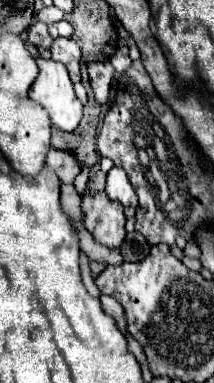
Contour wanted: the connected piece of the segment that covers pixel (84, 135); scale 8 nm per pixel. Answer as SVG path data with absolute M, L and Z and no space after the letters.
M89 98L89 102L85 104L83 120L75 132L63 132L53 128L53 138L51 138L53 148L73 148L73 152L77 152L77 160L81 160L81 166L93 168L99 160L95 150L99 112L101 112L101 106L95 102L95 98Z

